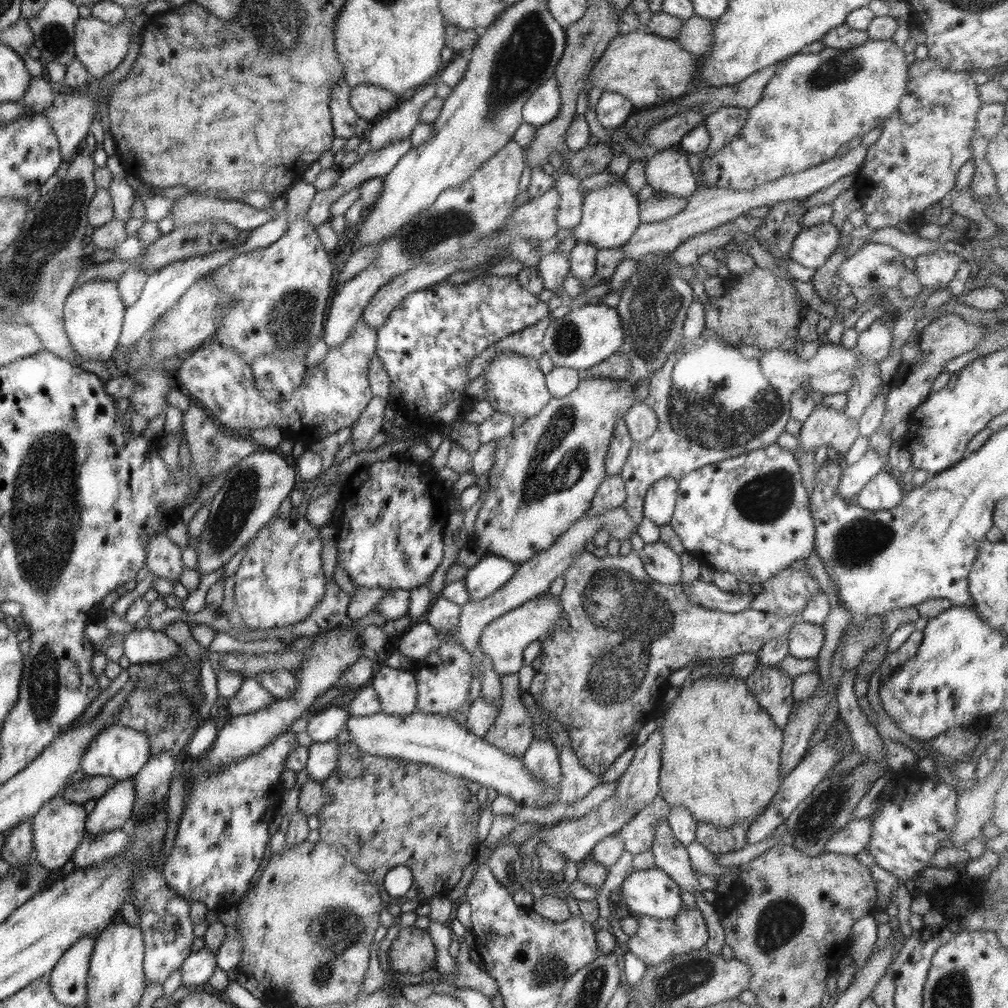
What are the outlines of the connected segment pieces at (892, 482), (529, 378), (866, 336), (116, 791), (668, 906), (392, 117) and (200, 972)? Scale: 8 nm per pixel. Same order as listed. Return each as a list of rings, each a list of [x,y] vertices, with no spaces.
[[[886,469],[884,471],[874,473],[872,476],[873,479],[858,493],[858,505],[868,510],[888,510],[889,508],[898,506],[904,494],[902,494],[900,484],[896,481],[897,474],[890,469]]]
[[[511,350],[497,354],[489,362],[482,376],[486,380],[488,402],[494,410],[508,416],[520,414],[524,418],[532,418],[540,414],[553,397],[547,388],[544,372],[540,370],[538,361]]]
[[[886,318],[875,321],[871,326],[859,333],[856,351],[866,358],[880,363],[890,356],[892,334],[885,324]]]
[[[134,780],[116,782],[107,795],[96,801],[94,809],[88,814],[88,835],[103,835],[105,832],[128,828],[135,801]]]
[[[658,868],[650,870],[635,870],[620,886],[622,900],[630,908],[632,914],[646,915],[654,918],[672,918],[684,904],[679,895],[679,884]]]
[[[436,79],[416,92],[411,100],[400,102],[397,107],[382,114],[365,135],[365,139],[371,144],[371,151],[392,141],[408,139],[414,127],[421,122],[422,107],[432,97],[436,97]]]
[[[203,949],[198,950],[188,955],[184,960],[182,970],[182,984],[185,986],[192,986],[192,984],[199,986],[208,982],[208,978],[212,976],[216,970],[216,957],[215,953],[211,950]]]

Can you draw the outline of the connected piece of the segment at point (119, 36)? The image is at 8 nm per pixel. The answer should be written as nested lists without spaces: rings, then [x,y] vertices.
[[[99,17],[80,18],[75,24],[75,58],[98,80],[116,70],[128,54],[130,24],[112,25]]]

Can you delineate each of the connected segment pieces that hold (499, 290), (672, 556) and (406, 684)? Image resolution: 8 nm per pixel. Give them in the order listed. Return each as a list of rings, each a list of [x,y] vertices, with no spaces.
[[[482,274],[481,276],[475,277],[471,281],[463,284],[449,284],[448,282],[443,281],[442,283],[433,285],[431,288],[425,290],[418,290],[406,296],[404,300],[400,302],[400,305],[388,316],[388,320],[376,331],[377,334],[377,347],[375,350],[375,356],[377,356],[384,365],[384,371],[388,374],[391,385],[396,389],[397,392],[397,410],[403,412],[404,418],[409,422],[409,427],[414,426],[429,426],[431,429],[424,430],[423,433],[429,431],[435,431],[437,425],[434,422],[428,422],[433,418],[433,414],[445,408],[445,404],[451,400],[460,400],[464,403],[464,412],[460,418],[464,418],[465,411],[468,409],[467,404],[468,400],[466,391],[466,386],[471,382],[468,378],[468,365],[472,359],[475,359],[481,352],[484,352],[488,347],[491,347],[493,344],[496,344],[499,340],[510,336],[511,334],[520,332],[524,330],[528,325],[536,324],[544,318],[553,318],[552,312],[548,308],[548,304],[541,302],[538,296],[531,294],[531,292],[526,291],[524,288],[518,285],[518,280],[516,276],[506,276],[499,278],[498,276],[493,276],[489,274]]]
[[[662,541],[645,544],[639,557],[646,574],[654,583],[678,584],[682,581],[680,555]]]
[[[387,665],[372,677],[370,686],[380,699],[380,713],[404,717],[417,711],[417,680],[414,673]]]

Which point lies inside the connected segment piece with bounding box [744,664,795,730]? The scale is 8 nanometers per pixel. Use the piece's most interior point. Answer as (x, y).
(772, 687)

